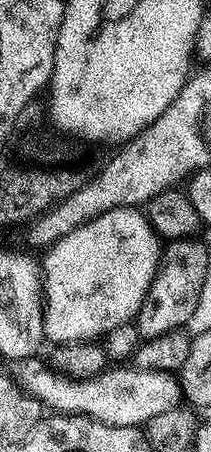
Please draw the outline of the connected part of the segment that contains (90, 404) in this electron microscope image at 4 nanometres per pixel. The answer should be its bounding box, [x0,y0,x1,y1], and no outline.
[16,358,182,427]

